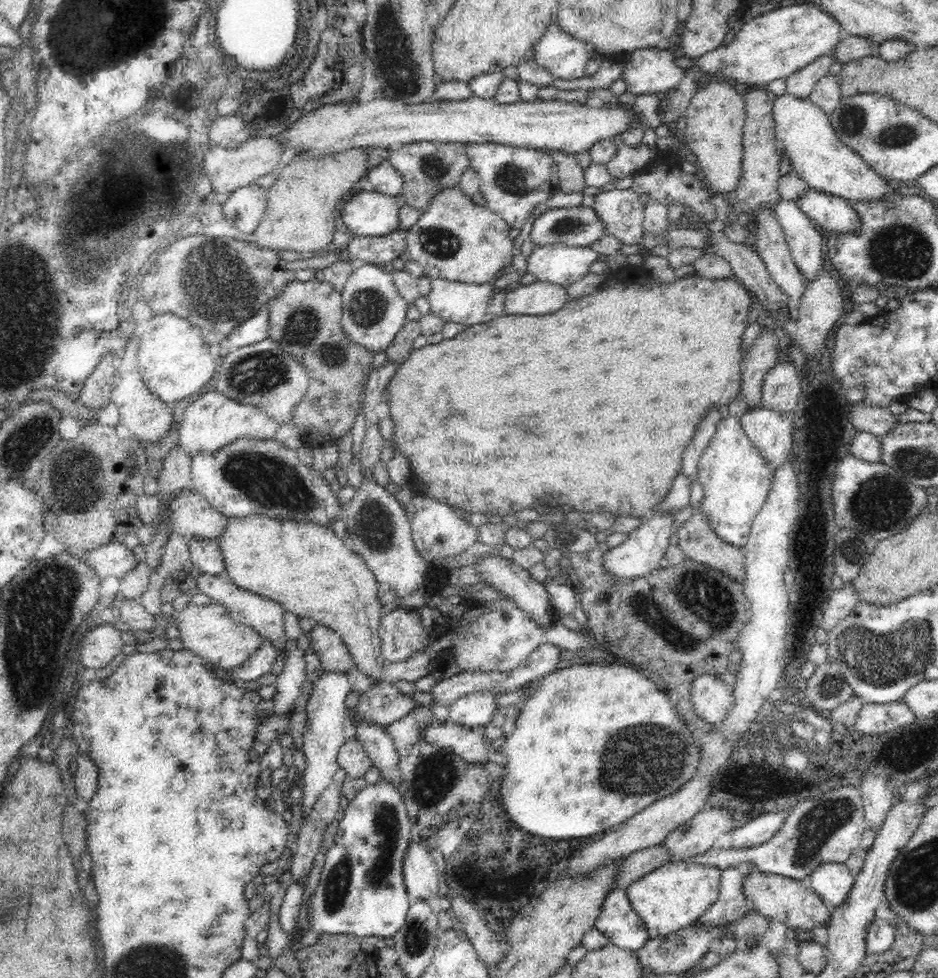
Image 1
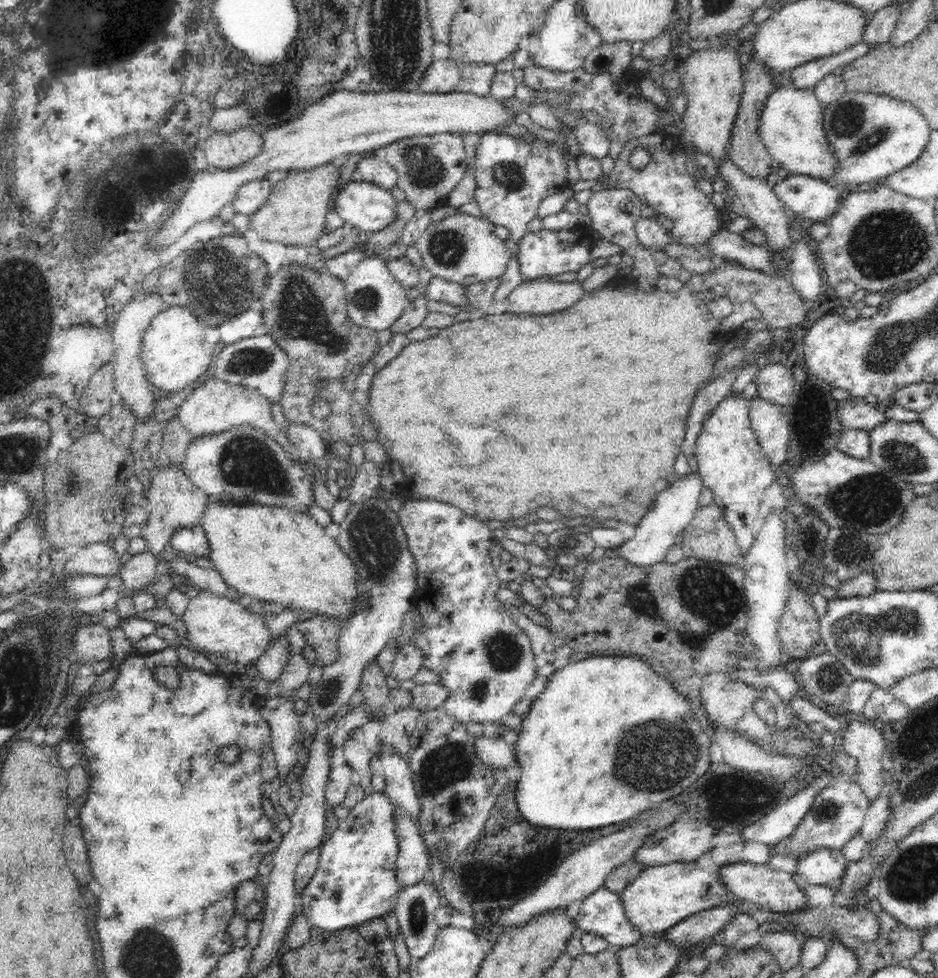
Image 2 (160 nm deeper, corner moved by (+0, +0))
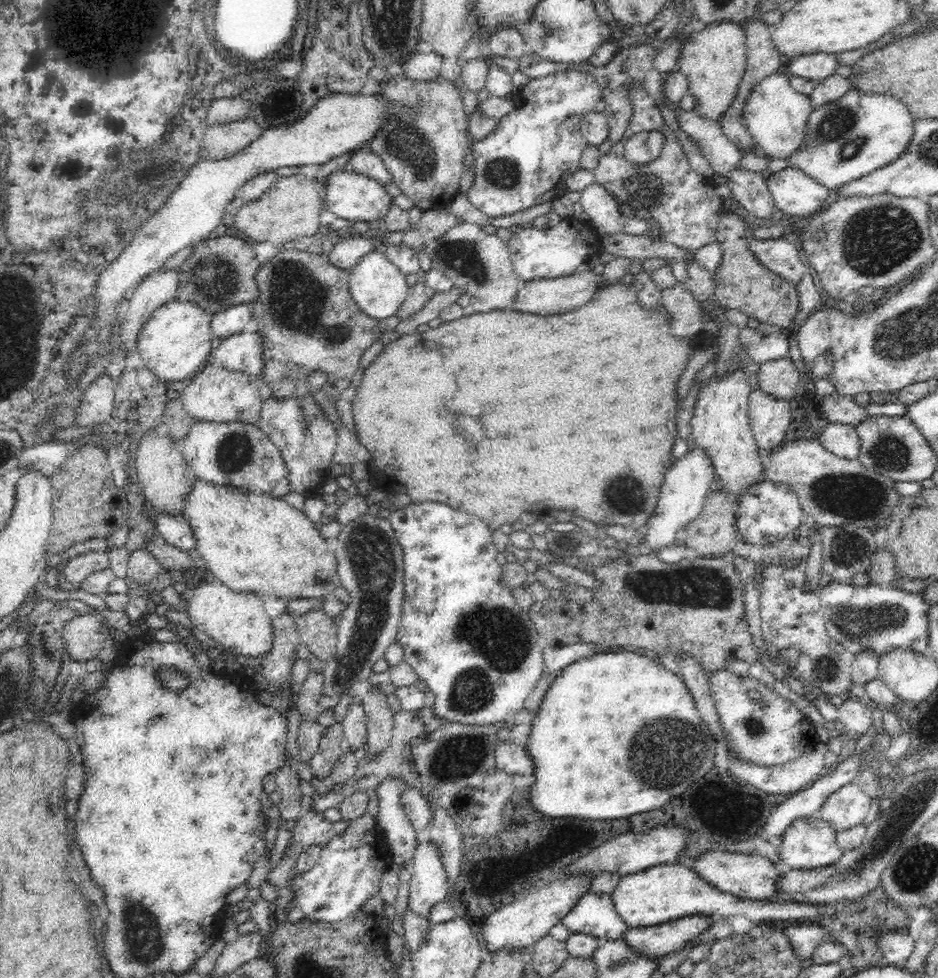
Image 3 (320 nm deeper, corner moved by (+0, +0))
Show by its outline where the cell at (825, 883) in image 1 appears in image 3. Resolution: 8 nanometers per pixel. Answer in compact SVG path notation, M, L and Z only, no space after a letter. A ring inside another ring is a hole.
M805 816L795 820L781 836L779 845L779 858L788 863L793 869L813 869L822 865L834 864L843 850L837 843L837 832L830 827L828 821L815 816Z

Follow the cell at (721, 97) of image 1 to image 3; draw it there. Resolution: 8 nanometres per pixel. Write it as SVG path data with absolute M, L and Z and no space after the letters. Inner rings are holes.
M726 20L726 22L714 22L701 32L690 29L685 31L676 70L688 78L689 93L699 104L695 109L710 119L710 122L718 123L721 114L734 100L746 70L746 61L745 28L741 24Z

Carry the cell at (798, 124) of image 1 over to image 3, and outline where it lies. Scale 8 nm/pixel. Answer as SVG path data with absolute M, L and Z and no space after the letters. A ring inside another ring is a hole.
M779 70L766 76L756 88L750 91L747 101L743 104L742 122L758 147L764 149L772 159L787 160L800 150L800 144L805 146L807 137L807 120L814 109L811 97L800 94L792 89L788 75Z

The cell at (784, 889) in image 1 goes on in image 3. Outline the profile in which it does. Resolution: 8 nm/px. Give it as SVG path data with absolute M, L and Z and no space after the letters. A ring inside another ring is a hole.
M730 849L700 854L693 863L692 869L702 880L709 882L720 892L742 896L744 899L753 901L774 902L777 880L781 875L774 866L774 863L762 855L735 853Z

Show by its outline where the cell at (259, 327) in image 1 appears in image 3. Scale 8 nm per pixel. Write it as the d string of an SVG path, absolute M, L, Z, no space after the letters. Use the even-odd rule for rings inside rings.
M252 303L229 306L212 315L211 329L216 341L241 333L252 317Z

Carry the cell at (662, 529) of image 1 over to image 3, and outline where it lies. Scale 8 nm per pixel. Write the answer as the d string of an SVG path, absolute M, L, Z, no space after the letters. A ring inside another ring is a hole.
M694 447L680 460L673 461L666 471L656 509L644 528L648 553L657 553L679 540L684 528L702 512L706 498L712 491L710 487L714 475L714 465L708 453L700 447Z

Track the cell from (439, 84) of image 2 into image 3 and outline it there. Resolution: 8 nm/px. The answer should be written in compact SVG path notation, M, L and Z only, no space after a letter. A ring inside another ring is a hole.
M420 47L416 49L414 54L410 54L408 58L403 59L401 64L402 74L409 80L432 82L432 80L441 76L443 59L429 49Z

